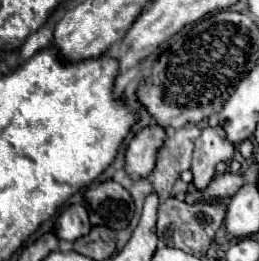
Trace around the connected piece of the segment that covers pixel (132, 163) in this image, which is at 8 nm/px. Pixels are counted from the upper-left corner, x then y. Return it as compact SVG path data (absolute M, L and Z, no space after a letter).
M154 123L154 129L140 129L128 145L126 151L126 173L132 179L140 179L152 173L156 165L156 155L162 149L166 139L166 131L162 125Z

